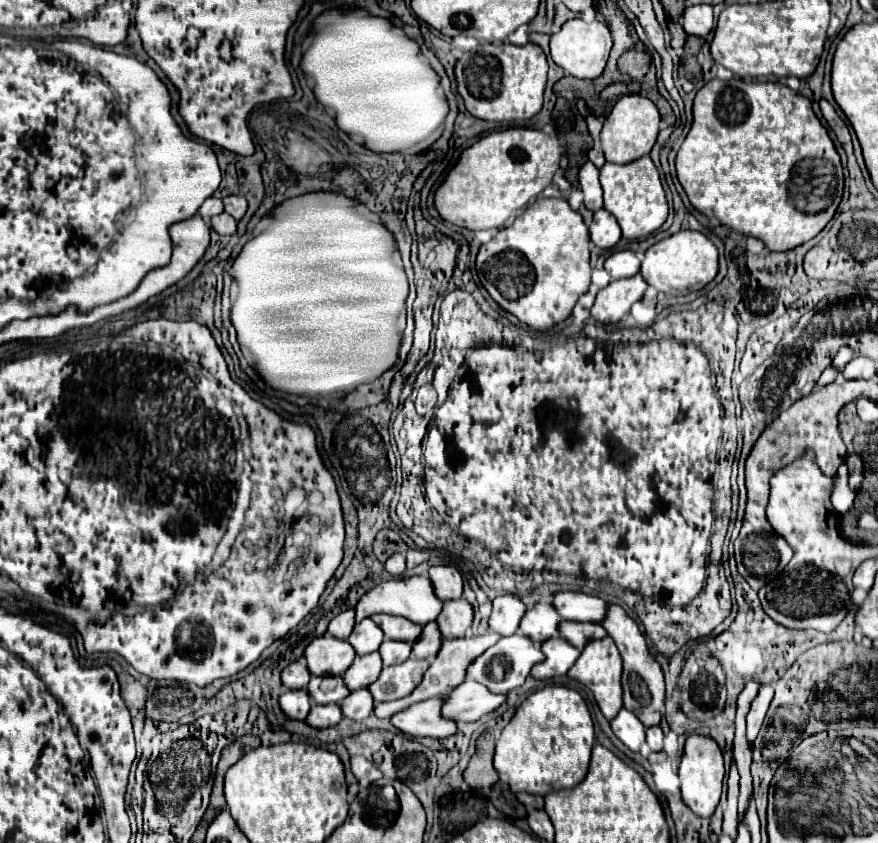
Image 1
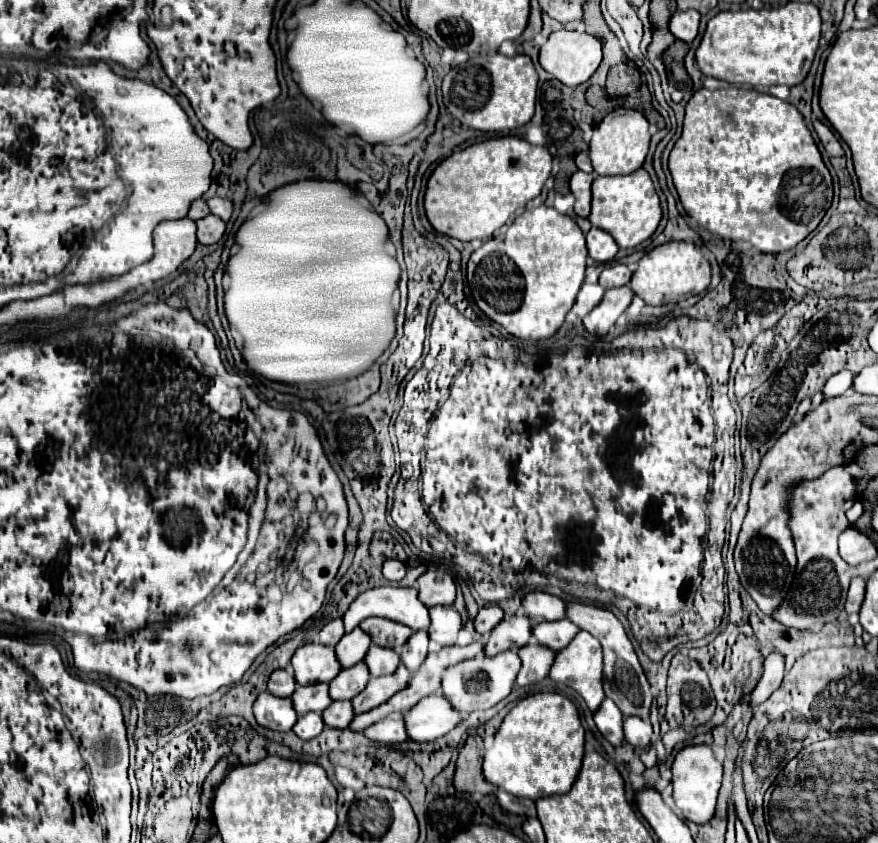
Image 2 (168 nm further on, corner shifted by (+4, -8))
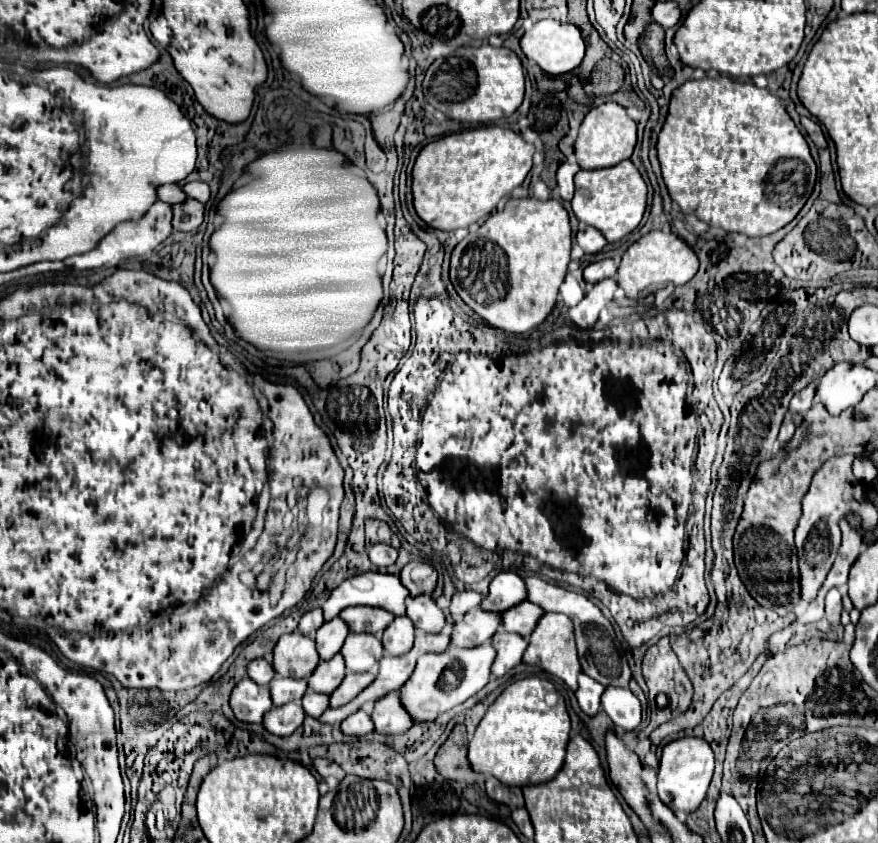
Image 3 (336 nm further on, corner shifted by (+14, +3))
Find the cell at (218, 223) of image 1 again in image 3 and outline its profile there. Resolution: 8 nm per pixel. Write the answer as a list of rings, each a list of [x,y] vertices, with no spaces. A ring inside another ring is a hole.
[[[187,198],[185,202],[181,204],[175,204],[171,206],[173,208],[173,230],[181,230],[181,232],[195,232],[201,222],[203,222],[203,204],[193,200],[193,198]]]

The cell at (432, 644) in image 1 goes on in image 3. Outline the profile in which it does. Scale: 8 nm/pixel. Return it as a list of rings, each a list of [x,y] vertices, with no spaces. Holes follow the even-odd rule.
[[[407,616],[395,618],[383,632],[383,648],[389,656],[401,656],[407,654],[413,646],[413,624]]]

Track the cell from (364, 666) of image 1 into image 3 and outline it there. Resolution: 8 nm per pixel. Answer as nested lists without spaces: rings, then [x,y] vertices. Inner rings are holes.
[[[337,654],[331,660],[319,662],[317,668],[313,670],[313,674],[307,678],[307,684],[315,692],[331,694],[331,690],[335,690],[341,684],[343,676],[345,676],[345,662],[343,662],[341,654]]]

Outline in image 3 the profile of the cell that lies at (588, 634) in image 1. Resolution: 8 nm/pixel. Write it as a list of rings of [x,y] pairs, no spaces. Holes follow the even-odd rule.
[[[523,600],[501,614],[501,626],[505,632],[517,632],[523,638],[529,638],[529,630],[533,630],[533,626],[537,624],[537,616],[541,614],[543,610],[539,606]]]

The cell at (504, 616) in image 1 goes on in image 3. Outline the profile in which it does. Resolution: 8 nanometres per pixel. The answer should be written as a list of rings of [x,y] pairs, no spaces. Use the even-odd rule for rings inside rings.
[[[457,590],[451,598],[449,612],[453,618],[461,618],[461,614],[467,614],[469,610],[477,608],[479,602],[481,602],[481,594],[473,592],[473,590]]]

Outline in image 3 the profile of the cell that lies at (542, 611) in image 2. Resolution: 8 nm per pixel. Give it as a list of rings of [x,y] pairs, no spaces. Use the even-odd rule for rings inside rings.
[[[499,572],[489,584],[489,594],[483,596],[481,608],[503,612],[521,600],[525,600],[525,582],[515,572]]]

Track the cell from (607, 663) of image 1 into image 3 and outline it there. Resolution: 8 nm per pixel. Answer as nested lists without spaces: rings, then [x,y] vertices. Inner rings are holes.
[[[545,612],[535,630],[529,636],[529,646],[523,652],[523,662],[541,666],[545,672],[555,674],[561,678],[571,690],[577,688],[577,674],[581,672],[579,658],[577,658],[577,648],[575,648],[575,638],[573,638],[573,622],[565,618],[565,614],[555,614],[555,612]]]

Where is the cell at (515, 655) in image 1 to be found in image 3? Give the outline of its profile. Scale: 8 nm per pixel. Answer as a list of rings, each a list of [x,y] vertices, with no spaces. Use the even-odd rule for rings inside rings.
[[[485,642],[475,648],[449,646],[441,654],[423,654],[417,660],[417,666],[409,676],[409,680],[399,688],[399,698],[403,708],[413,718],[413,722],[425,722],[425,720],[429,722],[441,716],[443,712],[463,704],[467,698],[477,694],[489,682],[495,654],[497,652],[493,650],[491,642]]]

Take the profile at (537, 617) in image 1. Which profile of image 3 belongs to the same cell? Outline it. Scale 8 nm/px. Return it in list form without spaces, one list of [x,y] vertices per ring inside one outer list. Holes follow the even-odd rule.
[[[473,608],[469,610],[461,620],[453,622],[453,632],[451,632],[451,644],[459,648],[469,648],[469,646],[479,646],[495,634],[495,630],[501,626],[499,614]]]

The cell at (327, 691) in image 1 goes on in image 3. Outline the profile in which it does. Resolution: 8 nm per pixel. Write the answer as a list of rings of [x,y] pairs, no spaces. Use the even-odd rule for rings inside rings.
[[[275,676],[269,682],[273,706],[283,706],[287,702],[301,700],[301,694],[305,694],[305,690],[307,690],[307,680],[293,680],[293,678]]]

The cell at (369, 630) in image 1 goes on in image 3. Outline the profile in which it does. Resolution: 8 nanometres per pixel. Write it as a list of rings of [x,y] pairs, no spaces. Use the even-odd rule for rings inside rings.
[[[333,618],[325,622],[321,628],[317,628],[315,644],[317,644],[319,658],[321,660],[333,658],[341,650],[347,634],[349,634],[349,628],[345,626],[345,622],[341,622],[341,618]]]

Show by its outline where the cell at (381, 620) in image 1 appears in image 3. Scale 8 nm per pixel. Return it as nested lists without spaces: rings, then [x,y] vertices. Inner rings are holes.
[[[353,606],[341,610],[339,618],[349,626],[351,632],[369,632],[375,636],[381,636],[385,626],[395,618],[383,608],[373,608],[373,606]]]

